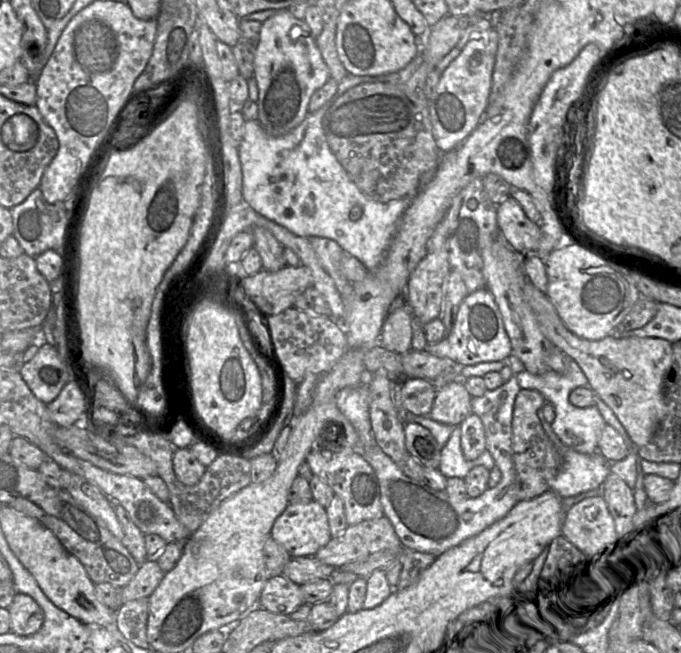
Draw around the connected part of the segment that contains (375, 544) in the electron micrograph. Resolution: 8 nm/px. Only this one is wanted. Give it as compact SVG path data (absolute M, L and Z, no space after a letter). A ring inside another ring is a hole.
M384 515L348 525L341 535L332 537L314 556L325 564L340 568L377 552L402 553L403 550L392 523Z

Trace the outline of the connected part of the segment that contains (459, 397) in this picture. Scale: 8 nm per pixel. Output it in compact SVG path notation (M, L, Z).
M465 381L450 382L437 389L429 416L437 422L459 425L472 413L471 400Z

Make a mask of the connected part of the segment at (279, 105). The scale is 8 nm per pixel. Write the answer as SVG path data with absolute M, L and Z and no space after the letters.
M288 9L277 12L262 23L260 39L254 57L254 77L258 85L258 122L272 137L280 137L295 129L308 115L314 92L330 79L329 68L316 44L316 38L304 20L294 17Z

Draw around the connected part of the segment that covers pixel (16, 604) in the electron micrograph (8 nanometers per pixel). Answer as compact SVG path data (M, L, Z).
M17 592L8 608L11 630L20 636L35 634L44 623L44 613L37 602L27 594Z

